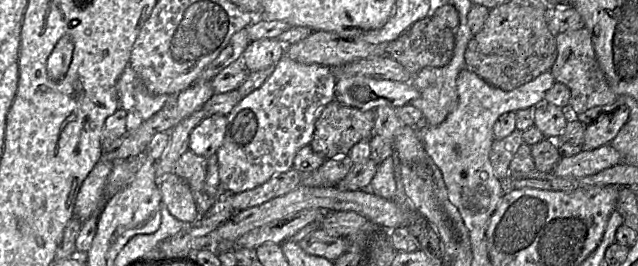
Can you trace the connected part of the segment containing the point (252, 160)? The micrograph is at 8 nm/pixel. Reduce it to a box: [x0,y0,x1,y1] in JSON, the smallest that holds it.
[216,55,336,190]

